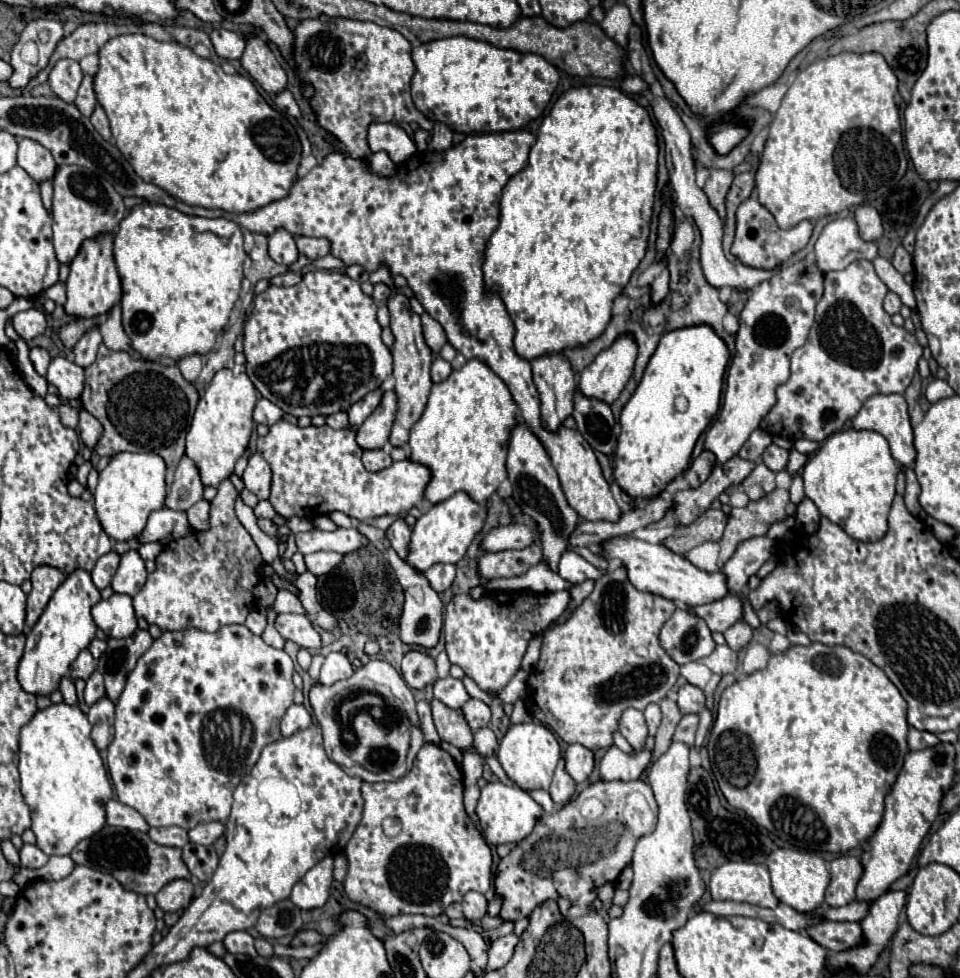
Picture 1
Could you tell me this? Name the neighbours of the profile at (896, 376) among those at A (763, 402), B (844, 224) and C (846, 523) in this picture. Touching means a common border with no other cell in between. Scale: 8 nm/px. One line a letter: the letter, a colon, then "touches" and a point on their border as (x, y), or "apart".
A: touches (794, 350)
B: touches (848, 265)
C: touches (834, 433)

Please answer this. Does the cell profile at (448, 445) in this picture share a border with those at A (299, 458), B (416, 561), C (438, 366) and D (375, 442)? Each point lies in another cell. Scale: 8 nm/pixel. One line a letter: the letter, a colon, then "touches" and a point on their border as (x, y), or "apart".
A: touches (428, 478)
B: touches (464, 493)
C: touches (444, 379)
D: apart

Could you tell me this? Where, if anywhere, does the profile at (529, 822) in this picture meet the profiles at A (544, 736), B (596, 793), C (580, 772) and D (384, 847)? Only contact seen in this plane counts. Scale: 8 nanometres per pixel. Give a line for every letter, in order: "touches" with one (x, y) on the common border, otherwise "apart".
A: touches (521, 788)
B: touches (532, 830)
C: apart
D: touches (487, 841)

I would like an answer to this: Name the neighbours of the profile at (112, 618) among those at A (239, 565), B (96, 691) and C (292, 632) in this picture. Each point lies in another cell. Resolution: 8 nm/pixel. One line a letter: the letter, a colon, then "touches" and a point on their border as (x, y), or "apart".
A: touches (133, 608)
B: apart
C: apart

